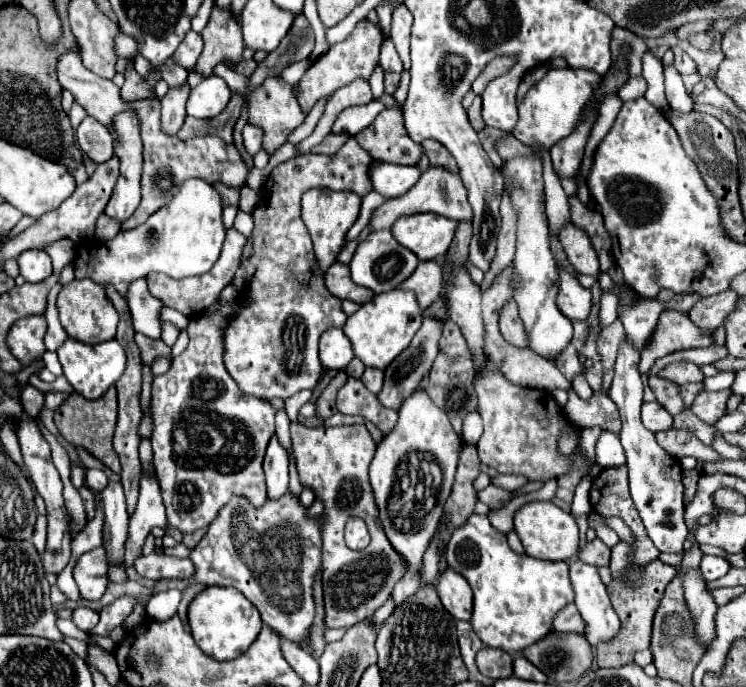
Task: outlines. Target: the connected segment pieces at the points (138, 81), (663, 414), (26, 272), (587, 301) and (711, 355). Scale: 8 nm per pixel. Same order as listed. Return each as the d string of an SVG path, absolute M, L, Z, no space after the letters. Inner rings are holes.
M127 64L125 68L125 84L121 88L121 98L127 102L135 102L141 98L155 98L155 94L145 84L145 80L135 72L133 64Z
M647 402L641 406L641 422L647 430L661 432L671 428L673 416L659 402Z
M25 250L23 254L19 254L17 262L21 268L21 276L27 282L41 282L41 280L49 278L53 272L51 258L43 250Z
M557 266L557 272L559 272L557 306L561 314L565 314L569 320L585 320L591 310L591 292L585 290L577 282L577 278L565 272L561 266Z
M709 346L709 348L689 348L689 350L675 350L663 358L657 358L655 364L649 370L649 376L657 376L659 370L663 370L667 364L671 362L695 362L695 364L713 364L719 358L727 356L727 348L725 346Z

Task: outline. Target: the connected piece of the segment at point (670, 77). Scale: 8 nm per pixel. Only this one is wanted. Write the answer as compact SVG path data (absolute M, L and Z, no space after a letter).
M665 66L665 92L667 92L667 100L669 106L675 110L691 110L693 108L693 98L689 96L689 92L683 86L683 80L679 76L679 72L675 70L675 66Z

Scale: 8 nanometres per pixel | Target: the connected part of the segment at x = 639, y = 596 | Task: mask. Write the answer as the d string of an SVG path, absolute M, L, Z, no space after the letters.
M653 560L647 566L631 566L627 570L627 580L611 580L607 586L607 592L619 620L621 620L621 630L615 640L605 640L597 648L597 662L601 668L617 668L621 664L633 662L633 654L637 650L649 648L651 642L651 626L659 600L665 592L665 586L675 578L677 570L669 564L663 564L661 560Z

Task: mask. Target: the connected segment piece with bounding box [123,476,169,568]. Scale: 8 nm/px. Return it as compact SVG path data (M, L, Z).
M143 476L141 478L141 492L139 492L139 502L135 512L129 518L129 532L125 540L125 556L123 556L123 566L131 568L133 562L141 556L141 548L145 538L149 536L151 528L163 528L167 530L167 516L165 516L165 506L161 502L161 488L155 478Z

